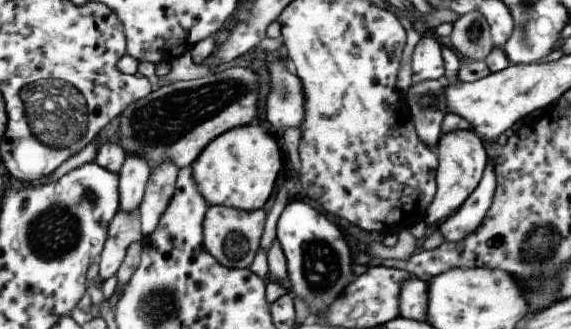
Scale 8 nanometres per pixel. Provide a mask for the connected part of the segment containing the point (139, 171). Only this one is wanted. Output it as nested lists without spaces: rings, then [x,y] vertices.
[[[126,157],[119,175],[119,211],[133,211],[140,207],[150,177],[149,165],[137,157]]]

